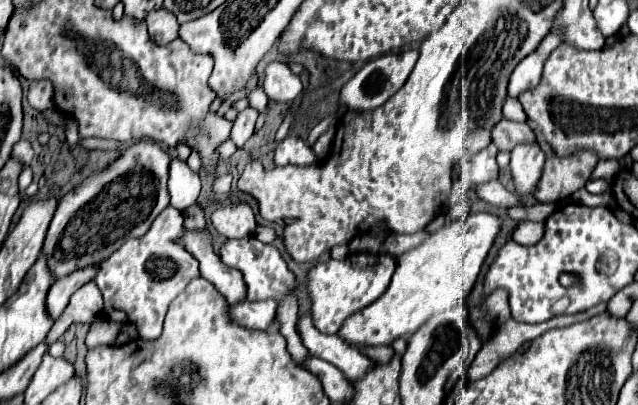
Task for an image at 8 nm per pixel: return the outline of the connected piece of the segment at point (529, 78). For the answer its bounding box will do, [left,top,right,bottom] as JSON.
[508,33,560,99]

